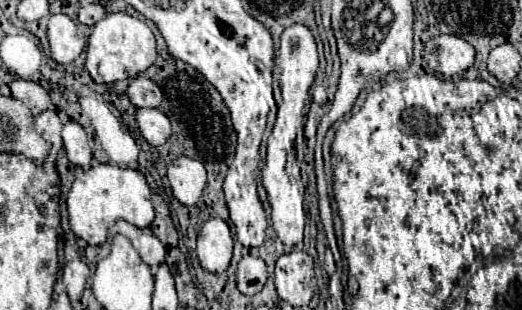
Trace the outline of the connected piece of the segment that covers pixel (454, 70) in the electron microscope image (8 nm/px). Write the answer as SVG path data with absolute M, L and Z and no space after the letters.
M440 34L424 46L424 58L434 72L452 78L474 64L474 46L458 36Z

